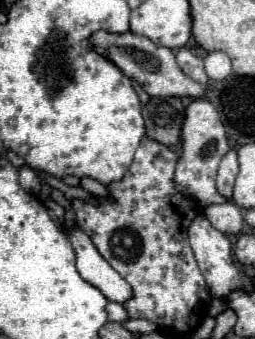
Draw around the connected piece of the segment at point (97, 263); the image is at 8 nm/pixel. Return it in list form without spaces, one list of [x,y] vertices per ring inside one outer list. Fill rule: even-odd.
[[[70,229],[68,239],[76,251],[76,269],[88,283],[98,287],[108,301],[122,305],[132,299],[132,287],[112,269],[108,261],[104,261],[104,257],[100,257],[92,239],[82,229]]]

